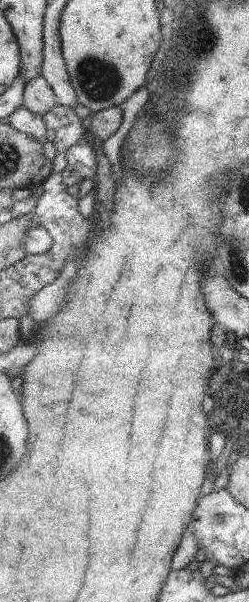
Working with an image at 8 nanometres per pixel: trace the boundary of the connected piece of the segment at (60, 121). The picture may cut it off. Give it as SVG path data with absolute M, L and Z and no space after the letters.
M58 104L55 110L44 117L49 131L48 140L58 152L67 153L70 147L83 142L81 138L85 136L86 129L74 108Z

